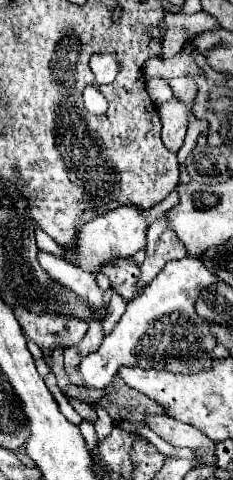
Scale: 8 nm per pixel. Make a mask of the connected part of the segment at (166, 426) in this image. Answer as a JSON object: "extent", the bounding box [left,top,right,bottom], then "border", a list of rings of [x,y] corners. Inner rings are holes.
{"extent":[146,414,216,464],"border":[[[148,414],[146,424],[152,426],[154,432],[162,440],[170,442],[172,446],[204,450],[204,454],[206,454],[204,462],[206,464],[216,464],[216,454],[214,454],[216,442],[210,440],[206,434],[202,434],[198,428],[194,428],[190,424],[184,424],[184,422],[178,422],[176,418],[170,418],[166,414]]]}

